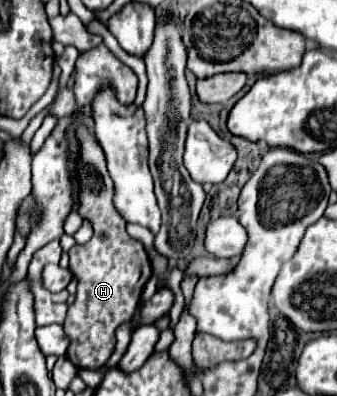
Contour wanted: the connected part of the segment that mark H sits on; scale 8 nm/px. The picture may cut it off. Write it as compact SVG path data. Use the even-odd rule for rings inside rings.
M86 126L76 128L80 154L76 160L76 176L80 184L80 206L78 214L90 220L94 236L82 246L70 248L70 270L78 278L76 302L68 308L68 320L64 330L70 338L68 360L76 368L100 368L112 356L116 348L116 328L130 322L142 290L152 276L152 262L144 244L126 232L126 220L114 206L114 182L108 174L104 152L98 140L88 132Z

